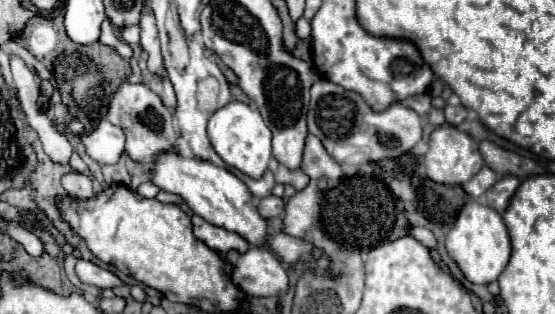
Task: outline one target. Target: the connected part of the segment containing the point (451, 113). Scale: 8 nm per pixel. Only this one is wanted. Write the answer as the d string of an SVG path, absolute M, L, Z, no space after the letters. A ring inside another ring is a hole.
M447 104L445 106L445 118L447 118L447 124L457 126L467 118L467 108L463 104Z

